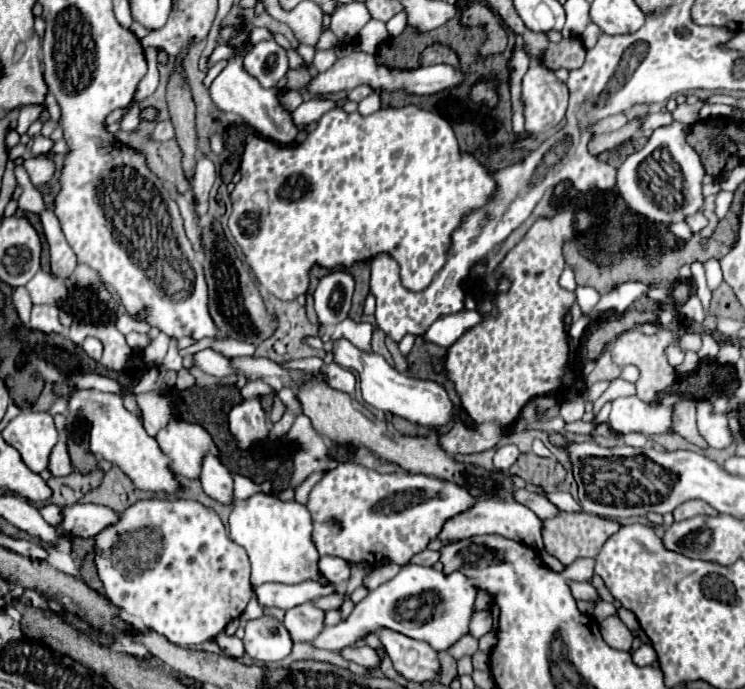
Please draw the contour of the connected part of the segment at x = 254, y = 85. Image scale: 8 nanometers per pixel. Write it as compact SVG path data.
M241 20L241 26L237 30L239 30L239 34L235 34L233 38L229 38L225 42L227 46L233 48L233 56L227 60L227 66L215 78L215 84L209 86L209 94L219 110L239 116L243 122L253 126L261 136L265 136L273 142L279 142L279 144L291 144L297 136L297 128L291 120L291 114L279 104L275 90L263 90L261 84L243 68L243 58L251 50L249 24L245 20Z

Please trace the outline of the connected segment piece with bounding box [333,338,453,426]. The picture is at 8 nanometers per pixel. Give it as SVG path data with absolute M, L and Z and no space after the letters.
M339 338L333 344L333 360L349 370L355 370L359 374L359 384L363 392L363 400L371 404L377 410L391 412L395 416L401 416L409 422L421 424L421 426L443 426L451 420L453 404L445 392L443 386L431 380L417 380L409 374L397 372L393 366L389 366L383 356L375 352L361 352L357 346L353 346L347 338Z

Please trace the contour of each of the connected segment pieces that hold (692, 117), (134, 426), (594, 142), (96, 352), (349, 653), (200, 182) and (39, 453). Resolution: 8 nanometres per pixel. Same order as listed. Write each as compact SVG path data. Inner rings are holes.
M679 96L677 98L677 104L677 108L672 113L674 120L677 120L686 125L691 125L698 120L699 112L706 102L705 100L699 100L697 103L689 105L686 103L685 96Z
M95 390L75 392L69 402L69 410L91 422L91 432L89 432L91 452L95 456L105 458L111 464L117 464L133 480L137 488L151 490L157 494L159 492L179 494L179 490L183 490L183 486L177 480L177 474L173 474L169 466L169 458L165 458L161 448L157 446L157 440L147 434L141 418L123 408L121 396L103 394Z
M633 118L631 122L627 122L621 130L615 130L613 134L599 134L599 136L593 136L589 140L589 152L593 156L599 156L601 152L605 150L613 150L617 146L621 146L623 142L631 140L635 132L641 130L641 120L639 118Z
M85 338L85 342L83 342L83 346L81 346L91 358L95 358L95 360L99 360L101 358L101 352L103 352L103 344L97 340L97 338Z
M367 644L361 646L361 648L345 648L341 654L343 654L343 658L353 660L353 662L357 662L363 668L369 668L369 670L381 666L381 658L379 658L377 650L371 648L371 646L367 646Z
M201 158L195 166L195 174L193 174L193 212L195 212L195 222L199 224L201 216L207 212L207 204L209 204L209 192L211 186L215 182L215 166L211 160Z
M33 410L21 412L17 418L13 418L1 430L1 436L21 454L25 466L37 474L47 468L49 452L59 440L53 416L49 412Z

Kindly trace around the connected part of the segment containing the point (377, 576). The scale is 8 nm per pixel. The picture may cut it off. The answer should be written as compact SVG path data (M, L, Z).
M387 564L387 566L375 568L375 570L371 570L371 572L363 578L363 586L365 586L367 590L375 590L379 584L391 580L391 578L399 572L399 568L401 568L401 566L397 566L397 564Z

